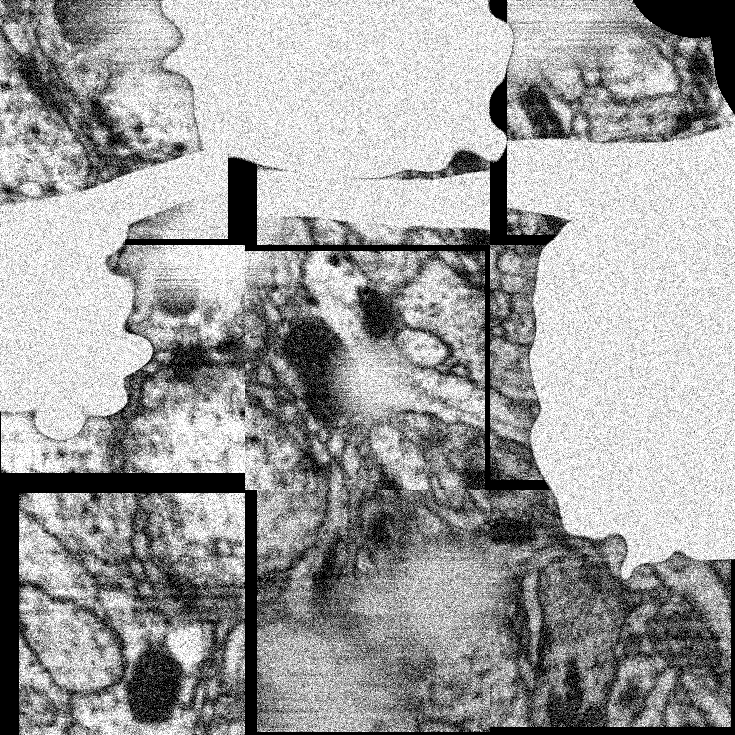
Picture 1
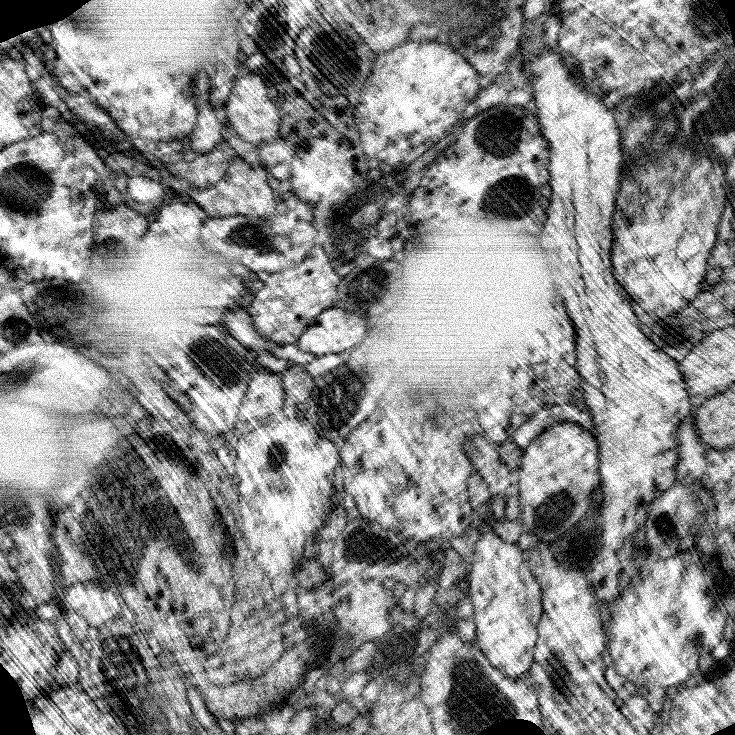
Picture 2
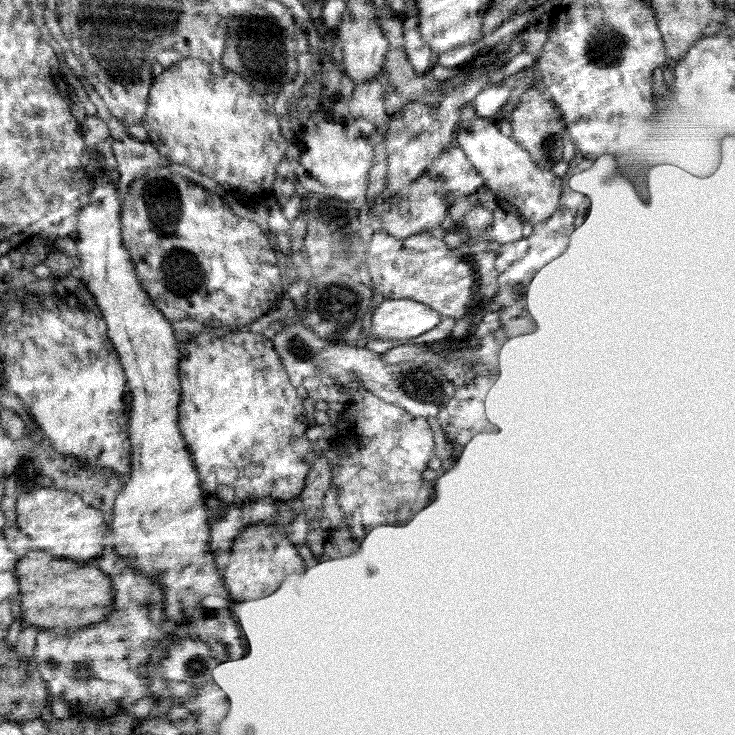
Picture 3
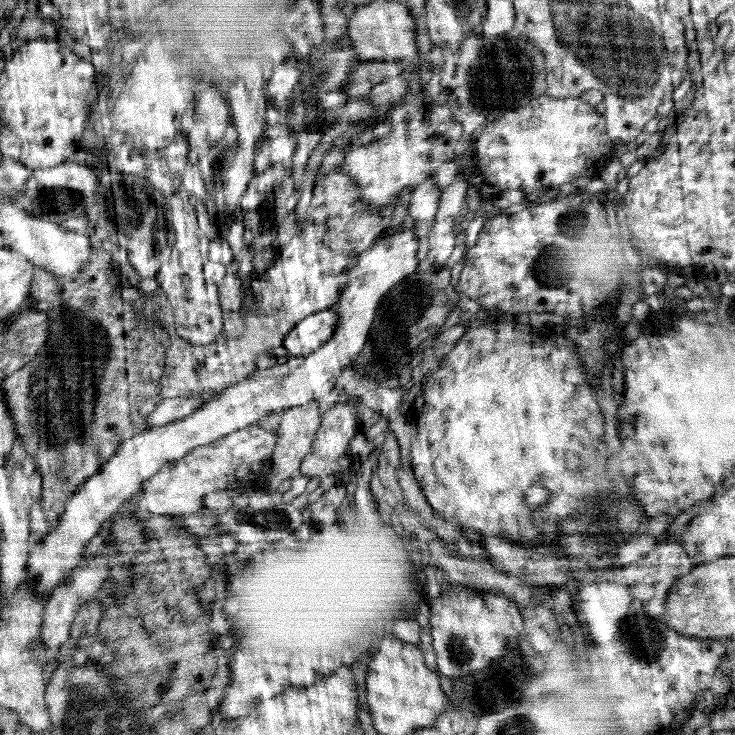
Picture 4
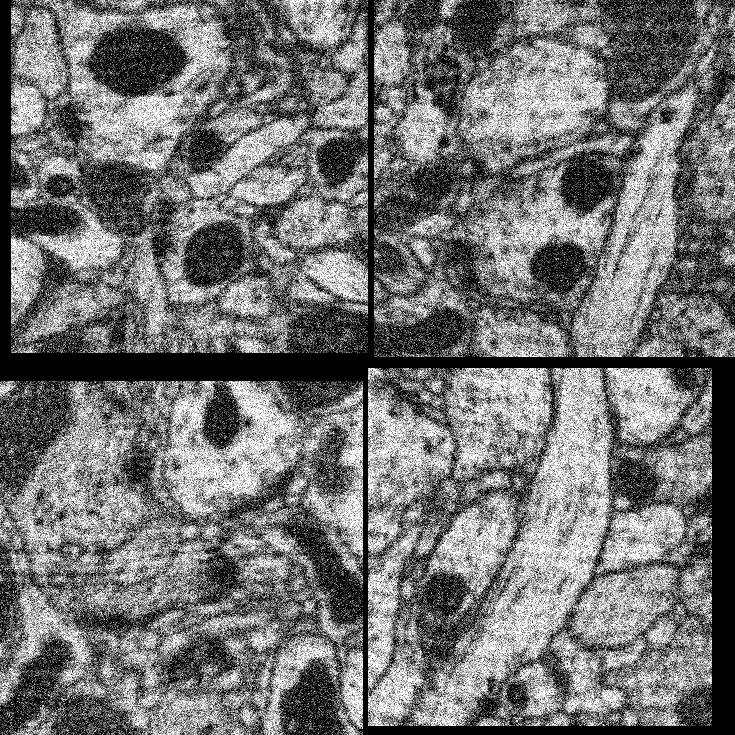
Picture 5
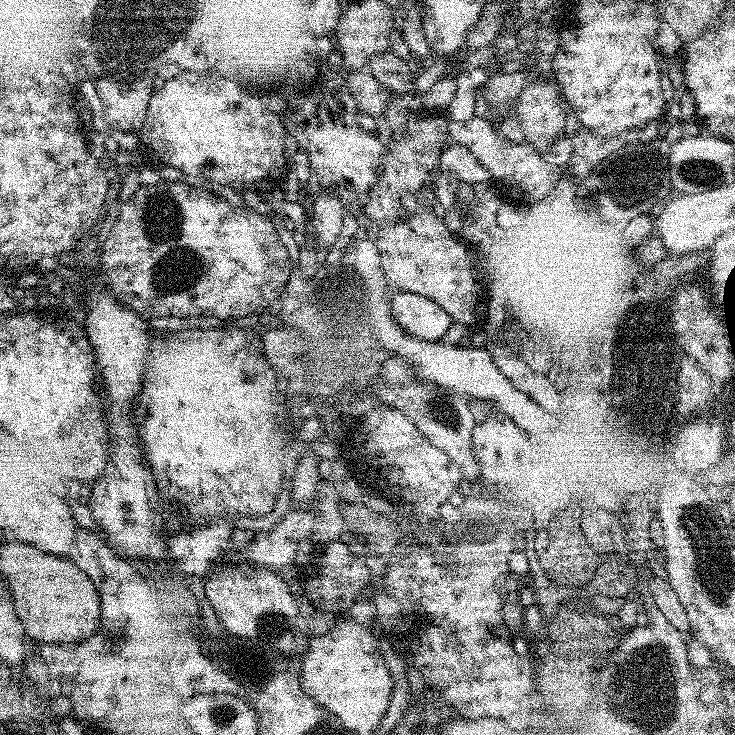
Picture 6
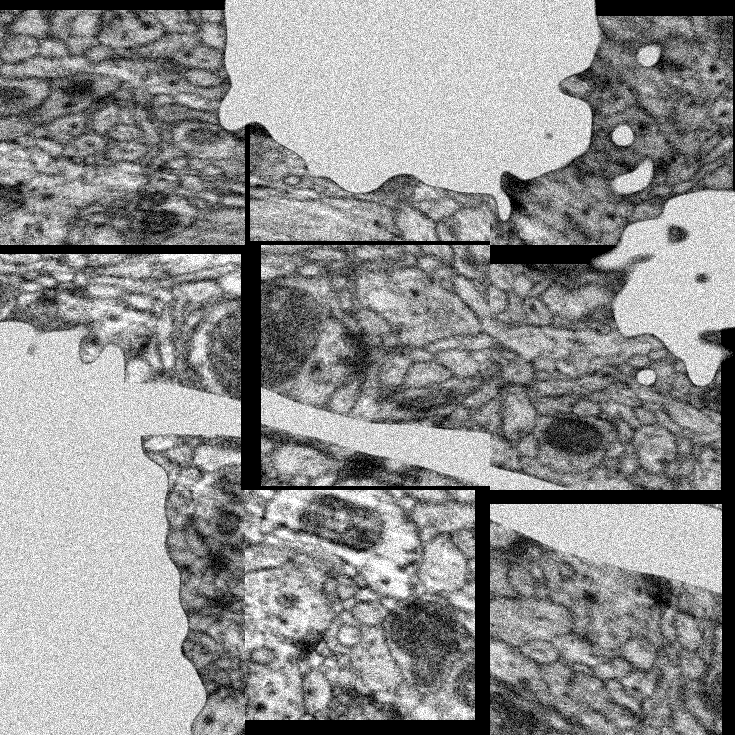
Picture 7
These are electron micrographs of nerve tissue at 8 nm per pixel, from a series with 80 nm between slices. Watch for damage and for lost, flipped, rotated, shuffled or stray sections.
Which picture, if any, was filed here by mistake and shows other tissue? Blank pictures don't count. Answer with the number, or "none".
7

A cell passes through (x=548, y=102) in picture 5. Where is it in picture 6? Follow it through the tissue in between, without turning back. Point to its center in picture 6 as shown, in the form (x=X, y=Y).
(x=204, y=124)

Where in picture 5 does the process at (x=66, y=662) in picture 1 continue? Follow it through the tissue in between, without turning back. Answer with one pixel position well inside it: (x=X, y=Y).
(x=615, y=609)

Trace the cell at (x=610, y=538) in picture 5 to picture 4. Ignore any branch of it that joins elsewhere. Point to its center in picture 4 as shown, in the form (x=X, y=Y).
(x=727, y=523)

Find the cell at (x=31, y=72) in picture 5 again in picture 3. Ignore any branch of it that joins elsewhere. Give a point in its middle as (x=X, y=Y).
(x=685, y=13)

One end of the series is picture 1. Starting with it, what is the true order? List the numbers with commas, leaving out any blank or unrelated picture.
1, 4, 6, 3, 2, 5

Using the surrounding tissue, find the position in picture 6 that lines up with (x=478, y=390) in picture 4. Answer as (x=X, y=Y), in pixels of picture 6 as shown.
(x=220, y=402)

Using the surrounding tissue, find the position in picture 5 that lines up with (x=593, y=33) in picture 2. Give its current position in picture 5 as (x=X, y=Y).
(x=709, y=152)

